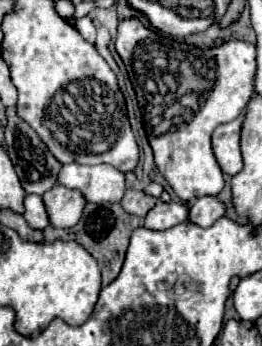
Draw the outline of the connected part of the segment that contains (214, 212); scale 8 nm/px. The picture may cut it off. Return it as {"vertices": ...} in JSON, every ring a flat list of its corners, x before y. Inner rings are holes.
{"vertices":[[199,197,195,203,189,203,189,219,199,227,209,227,225,215,225,205,217,197]]}

